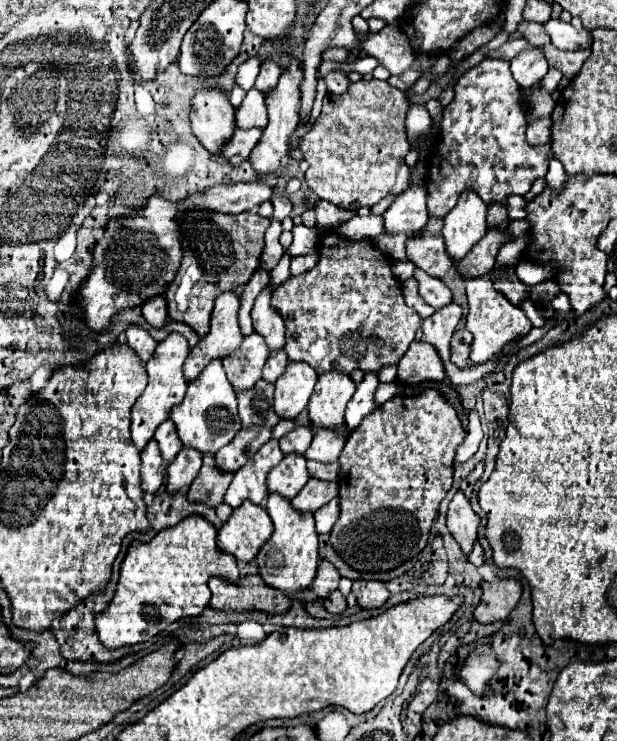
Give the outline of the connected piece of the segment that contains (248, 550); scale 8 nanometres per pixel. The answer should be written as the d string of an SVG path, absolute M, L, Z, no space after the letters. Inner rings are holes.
M248 500L232 510L230 518L218 532L218 546L224 552L234 554L242 562L252 562L260 546L272 534L272 522L264 506L256 506Z

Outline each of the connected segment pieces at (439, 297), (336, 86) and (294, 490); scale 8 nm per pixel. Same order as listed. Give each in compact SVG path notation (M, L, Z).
M416 270L416 272L414 272L414 278L416 278L418 284L420 284L420 294L422 294L422 298L424 298L430 306L434 306L436 310L442 308L442 306L446 306L446 304L452 300L452 292L450 292L450 288L448 288L442 280L430 278L430 276L426 276L426 272L422 272L422 270Z
M332 72L328 76L324 76L324 82L326 82L326 88L328 92L332 94L342 94L348 90L348 78L346 78L346 72Z
M284 456L284 460L268 474L268 492L278 492L284 498L294 498L310 480L304 456Z

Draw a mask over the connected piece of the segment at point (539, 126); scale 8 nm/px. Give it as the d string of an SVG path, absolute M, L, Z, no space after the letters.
M540 118L536 122L532 122L528 126L528 132L526 132L526 140L532 142L532 146L536 144L550 144L550 118Z

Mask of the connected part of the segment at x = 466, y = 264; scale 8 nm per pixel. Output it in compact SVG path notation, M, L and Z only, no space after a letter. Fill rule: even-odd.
M490 228L486 236L472 248L472 252L468 252L468 256L464 256L464 260L456 264L458 272L462 276L482 276L490 272L504 240L508 240L504 232L496 232L496 228Z

